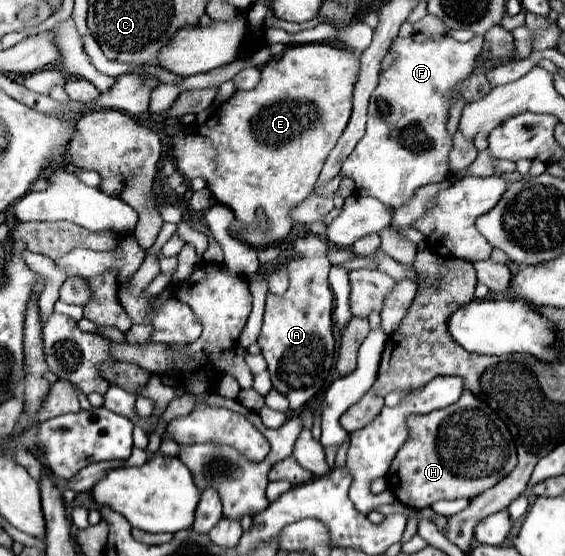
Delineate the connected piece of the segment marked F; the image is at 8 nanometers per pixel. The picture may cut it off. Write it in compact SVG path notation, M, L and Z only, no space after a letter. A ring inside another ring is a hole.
M417 33L407 39L403 37L393 39L391 49L397 55L397 61L393 63L393 67L389 67L389 71L381 71L379 85L373 91L369 103L367 133L357 143L353 153L343 161L339 171L339 175L353 179L357 195L375 197L387 207L389 213L395 213L417 193L417 189L429 183L441 183L449 177L449 153L453 149L453 139L447 133L449 101L453 97L453 89L457 89L457 85L463 79L467 79L469 73L473 73L477 55L481 53L481 45L483 45L481 37L461 43L449 35L433 39L423 33ZM425 143L429 143L429 149L423 149Z

